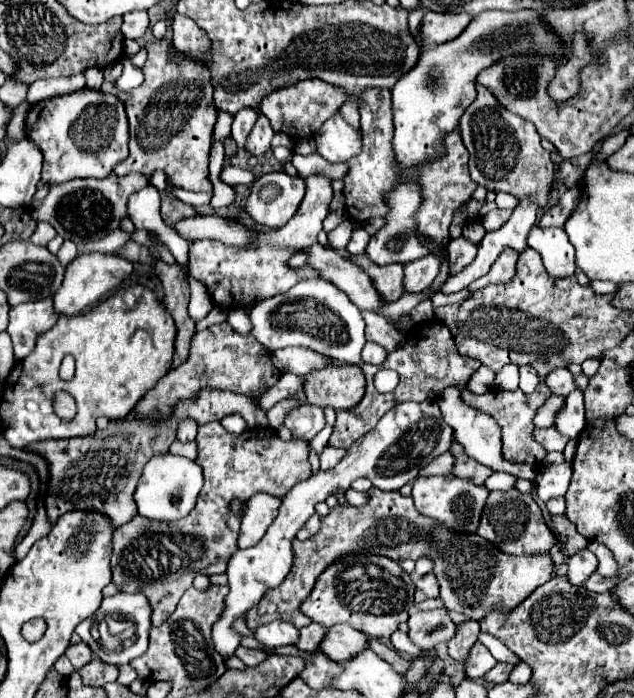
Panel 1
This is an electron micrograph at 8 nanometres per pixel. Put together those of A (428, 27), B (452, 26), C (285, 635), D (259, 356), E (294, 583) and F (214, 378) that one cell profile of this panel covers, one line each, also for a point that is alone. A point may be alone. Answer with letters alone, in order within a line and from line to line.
A B
C
D F
E

